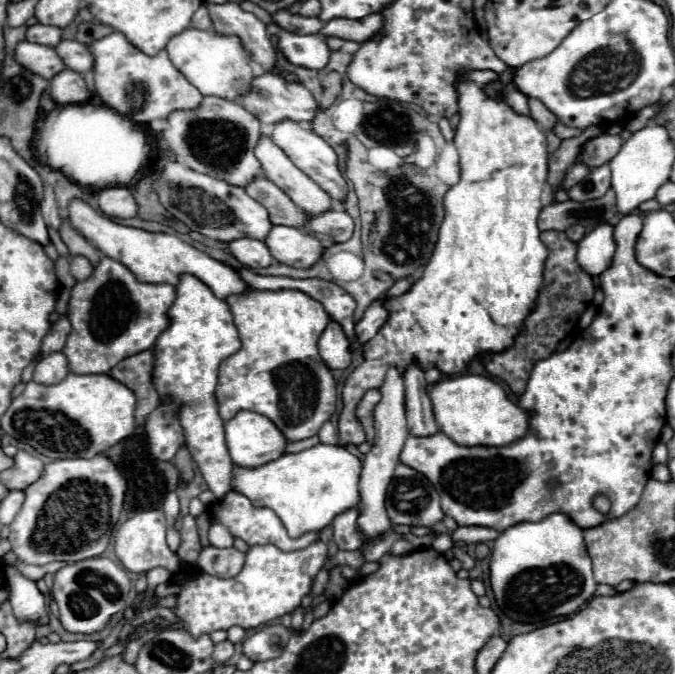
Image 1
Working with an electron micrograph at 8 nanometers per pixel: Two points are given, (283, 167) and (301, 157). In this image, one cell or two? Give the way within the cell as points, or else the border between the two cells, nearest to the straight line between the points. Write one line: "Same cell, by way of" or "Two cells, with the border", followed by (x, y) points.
Two cells, with the border (269, 134), (272, 141), (290, 157), (292, 163), (306, 173), (316, 185), (319, 185), (326, 191), (335, 203)

